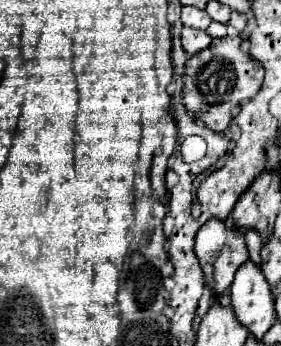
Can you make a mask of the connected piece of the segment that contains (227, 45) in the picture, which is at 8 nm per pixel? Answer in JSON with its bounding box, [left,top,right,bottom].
[182,37,264,131]

